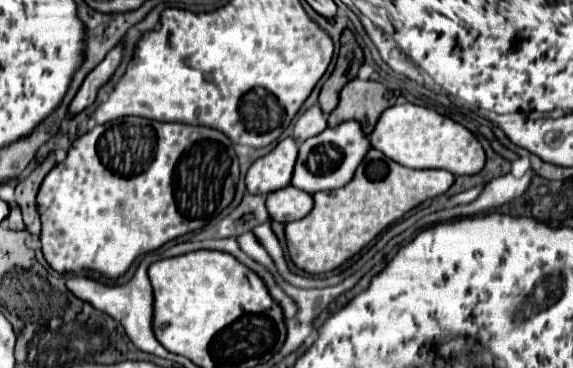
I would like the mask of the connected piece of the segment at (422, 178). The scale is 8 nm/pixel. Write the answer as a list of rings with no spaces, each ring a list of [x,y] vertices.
[[[371,149],[357,169],[355,177],[345,187],[315,193],[313,211],[307,217],[285,227],[291,261],[313,275],[333,271],[353,255],[357,255],[381,231],[399,221],[413,207],[421,205],[427,199],[445,195],[453,183],[455,177],[449,171],[409,169],[391,161],[377,149]]]

